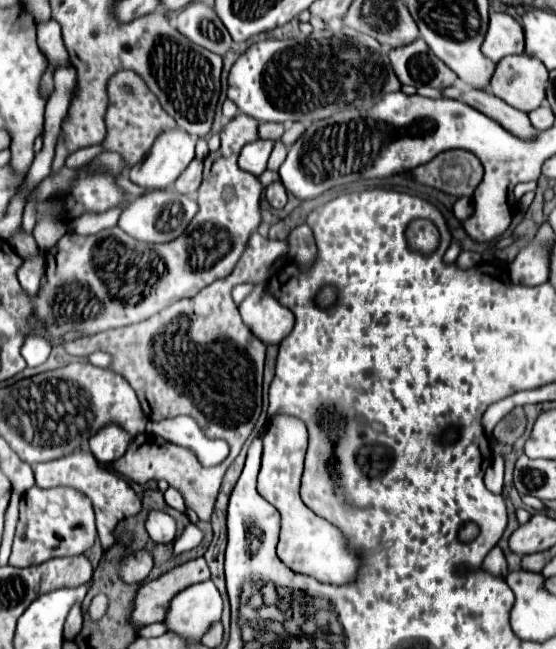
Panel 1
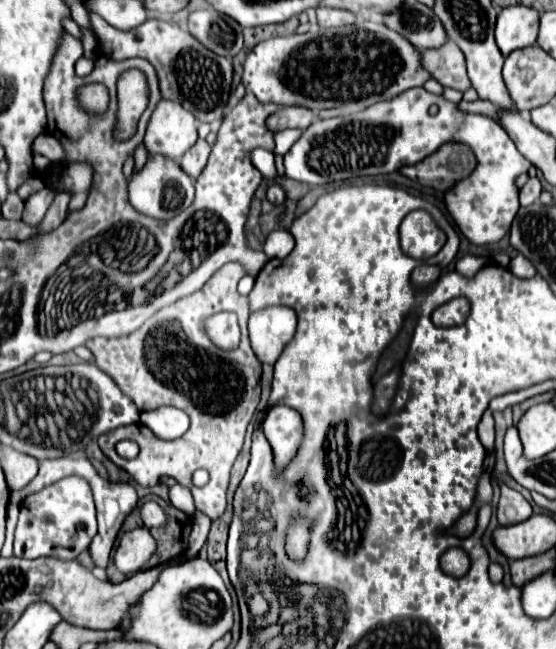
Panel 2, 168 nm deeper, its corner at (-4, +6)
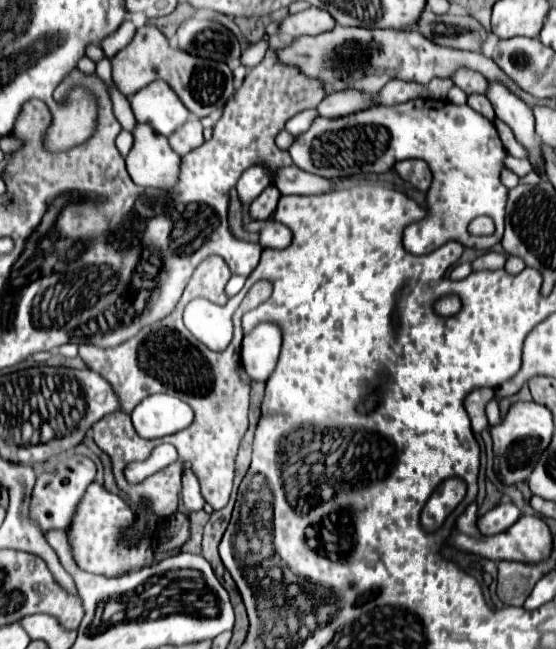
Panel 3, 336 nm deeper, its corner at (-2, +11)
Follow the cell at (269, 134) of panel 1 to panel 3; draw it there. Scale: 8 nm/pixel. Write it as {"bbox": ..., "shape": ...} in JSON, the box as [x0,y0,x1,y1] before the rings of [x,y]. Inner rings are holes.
{"bbox":[318,92,378,118],"shape":[[[332,92],[318,104],[318,112],[320,116],[340,118],[372,106],[378,106],[378,102],[368,92]]]}

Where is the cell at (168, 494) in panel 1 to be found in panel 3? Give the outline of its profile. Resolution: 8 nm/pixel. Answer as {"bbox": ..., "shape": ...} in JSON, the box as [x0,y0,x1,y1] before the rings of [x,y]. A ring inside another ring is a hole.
{"bbox":[182,470,204,512],"shape":[[[186,470],[182,476],[182,500],[184,500],[184,508],[188,512],[196,512],[204,506],[204,500],[200,494],[200,484],[192,470]]]}

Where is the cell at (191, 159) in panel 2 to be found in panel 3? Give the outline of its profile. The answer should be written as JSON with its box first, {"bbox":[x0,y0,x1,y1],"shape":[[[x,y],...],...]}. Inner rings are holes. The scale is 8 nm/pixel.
{"bbox":[168,118,204,156],"shape":[[[190,118],[182,128],[178,128],[178,132],[168,136],[168,142],[174,148],[174,152],[178,152],[180,156],[184,156],[190,150],[198,148],[204,142],[200,120],[198,118]]]}

